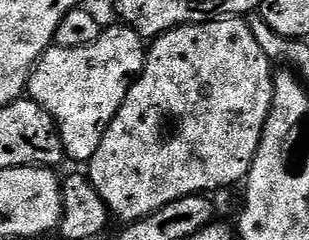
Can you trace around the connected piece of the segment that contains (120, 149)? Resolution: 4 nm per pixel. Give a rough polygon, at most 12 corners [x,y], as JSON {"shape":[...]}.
{"shape":[[153,38],[88,176],[119,222],[245,182],[272,59]]}

